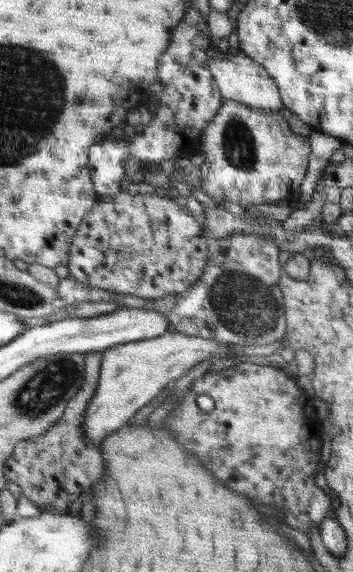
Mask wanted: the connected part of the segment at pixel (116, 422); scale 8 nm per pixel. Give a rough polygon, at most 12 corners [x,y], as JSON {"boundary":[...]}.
{"boundary":[[164,332],[103,351],[83,430],[99,446],[218,340]]}

